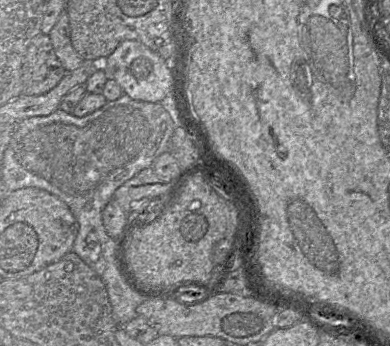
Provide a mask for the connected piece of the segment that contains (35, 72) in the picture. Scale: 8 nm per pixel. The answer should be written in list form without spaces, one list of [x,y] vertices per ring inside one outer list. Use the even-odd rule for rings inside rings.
[[[40,33],[29,44],[22,62],[22,95],[49,92],[67,71],[55,54],[49,35]]]

